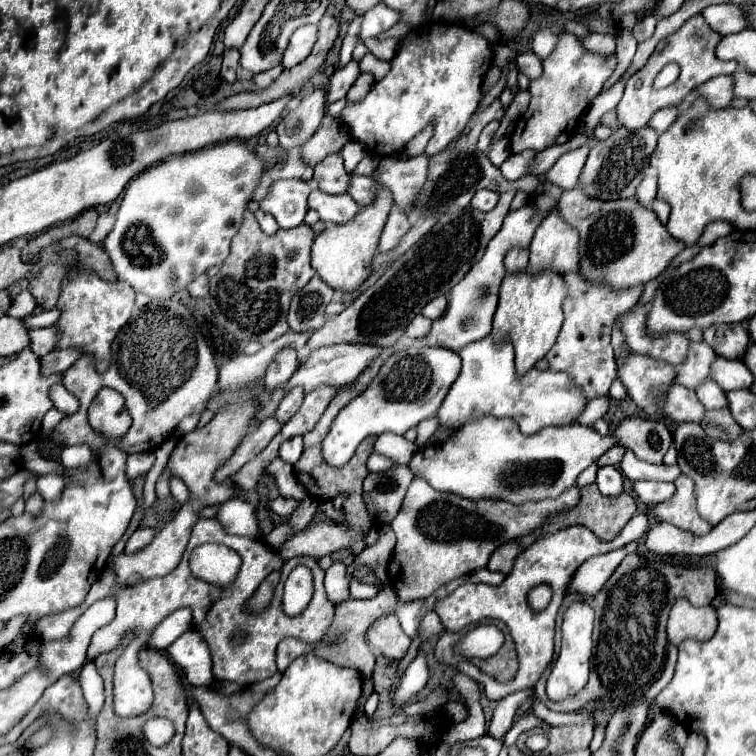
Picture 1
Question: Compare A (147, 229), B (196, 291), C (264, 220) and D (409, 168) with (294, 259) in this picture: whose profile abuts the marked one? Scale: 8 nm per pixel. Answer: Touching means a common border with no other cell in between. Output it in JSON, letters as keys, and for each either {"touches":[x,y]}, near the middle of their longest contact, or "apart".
{"A":{"touches":[232,238]},"B":{"touches":[209,288]},"C":{"touches":[260,226]},"D":"apart"}

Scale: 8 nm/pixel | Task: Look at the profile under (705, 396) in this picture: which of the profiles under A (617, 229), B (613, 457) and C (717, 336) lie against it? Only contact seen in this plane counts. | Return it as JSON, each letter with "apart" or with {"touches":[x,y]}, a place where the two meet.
{"A":"apart","B":"apart","C":"apart"}

